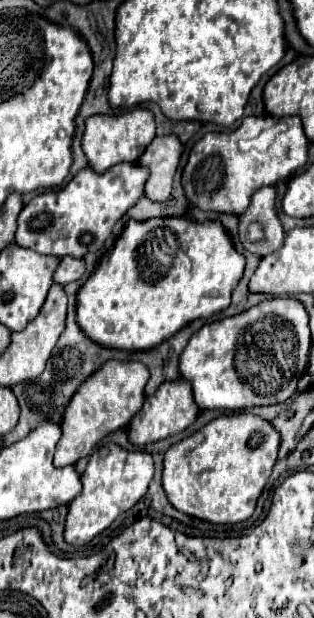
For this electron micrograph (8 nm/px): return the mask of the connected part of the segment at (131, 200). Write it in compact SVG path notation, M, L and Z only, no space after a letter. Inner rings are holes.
M118 163L104 173L86 167L78 171L66 187L38 193L28 205L24 205L18 217L16 243L42 255L56 257L84 257L90 251L98 251L110 237L116 221L122 219L122 215L144 195L146 181L148 171L138 163Z

